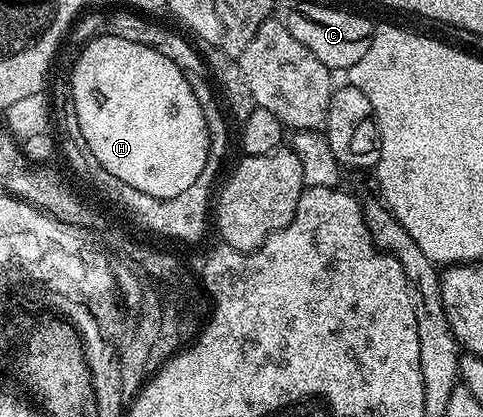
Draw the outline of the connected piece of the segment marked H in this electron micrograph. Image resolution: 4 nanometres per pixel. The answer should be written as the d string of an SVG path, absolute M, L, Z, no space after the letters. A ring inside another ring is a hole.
M97 35L89 43L81 48L82 52L78 55L78 60L74 63L74 68L70 71L70 95L69 102L74 104L76 121L92 157L107 171L112 173L112 177L120 177L120 181L138 189L148 197L172 198L177 194L184 193L200 173L204 173L204 165L208 161L210 152L210 134L208 125L204 121L204 109L200 109L200 101L196 101L196 93L192 93L192 85L188 85L188 77L176 65L176 61L168 61L164 53L156 53L148 45L140 45L136 41L124 41L124 37L112 37L111 35Z

